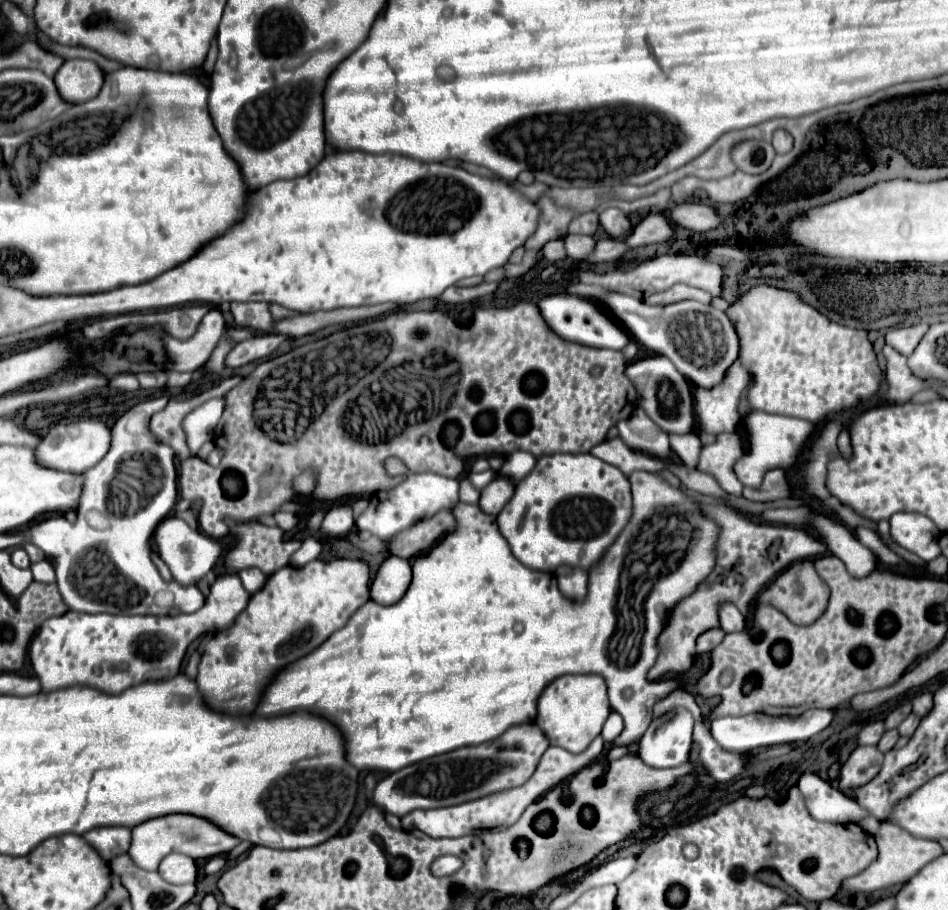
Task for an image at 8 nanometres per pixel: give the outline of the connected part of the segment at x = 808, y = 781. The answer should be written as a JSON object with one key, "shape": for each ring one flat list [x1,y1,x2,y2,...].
{"shape":[[802,774,798,788,806,798,806,808,812,818,820,822,857,822,866,818,868,812,862,809,850,796,830,786,816,774]]}

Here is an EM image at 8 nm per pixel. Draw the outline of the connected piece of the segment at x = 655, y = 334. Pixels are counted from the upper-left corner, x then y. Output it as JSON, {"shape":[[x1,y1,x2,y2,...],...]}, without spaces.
{"shape":[[606,292,598,298,600,304,610,308,610,312,626,326,632,338,654,354,668,356,672,364,696,386,712,388,722,380,728,366,738,358,738,336,724,312,716,312,712,306,684,300,668,306,650,306,638,298]]}

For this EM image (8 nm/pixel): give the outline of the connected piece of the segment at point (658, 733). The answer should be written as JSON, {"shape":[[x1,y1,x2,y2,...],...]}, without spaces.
{"shape":[[674,708,654,718,638,744,638,756,652,768,676,768,688,762,694,718,686,708]]}

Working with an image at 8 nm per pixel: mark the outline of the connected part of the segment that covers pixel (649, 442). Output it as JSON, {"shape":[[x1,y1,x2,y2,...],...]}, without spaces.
{"shape":[[638,406,634,408,632,416,626,420,620,420,616,424,620,438,638,452,644,452,648,456,660,458,660,460,668,460,670,458,670,442,668,442,668,434,658,428,648,416,646,412]]}

